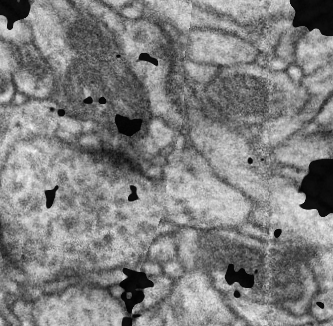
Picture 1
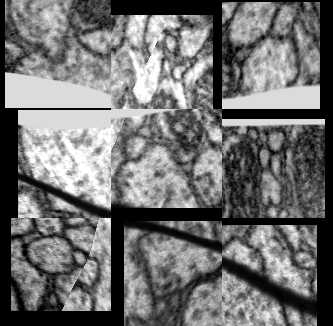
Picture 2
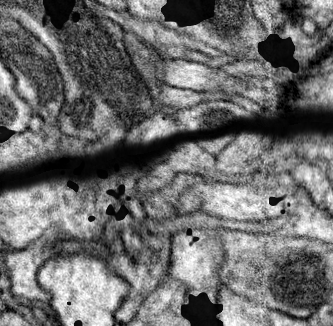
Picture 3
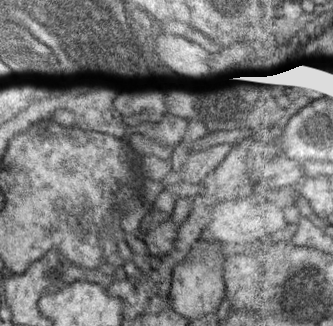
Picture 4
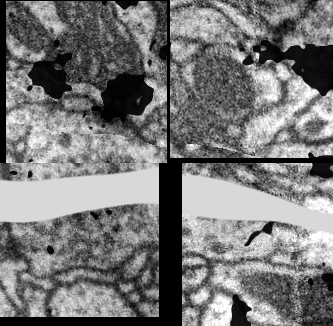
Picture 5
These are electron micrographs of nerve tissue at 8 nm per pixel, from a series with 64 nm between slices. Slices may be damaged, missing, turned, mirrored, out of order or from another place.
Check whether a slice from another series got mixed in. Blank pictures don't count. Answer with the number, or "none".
2

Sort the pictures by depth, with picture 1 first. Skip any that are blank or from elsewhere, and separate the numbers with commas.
1, 5, 3, 4

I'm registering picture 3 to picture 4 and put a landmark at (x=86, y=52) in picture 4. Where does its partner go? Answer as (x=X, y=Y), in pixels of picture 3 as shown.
(x=87, y=69)

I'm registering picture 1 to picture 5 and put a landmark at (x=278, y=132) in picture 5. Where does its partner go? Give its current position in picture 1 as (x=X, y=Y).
(x=292, y=133)

